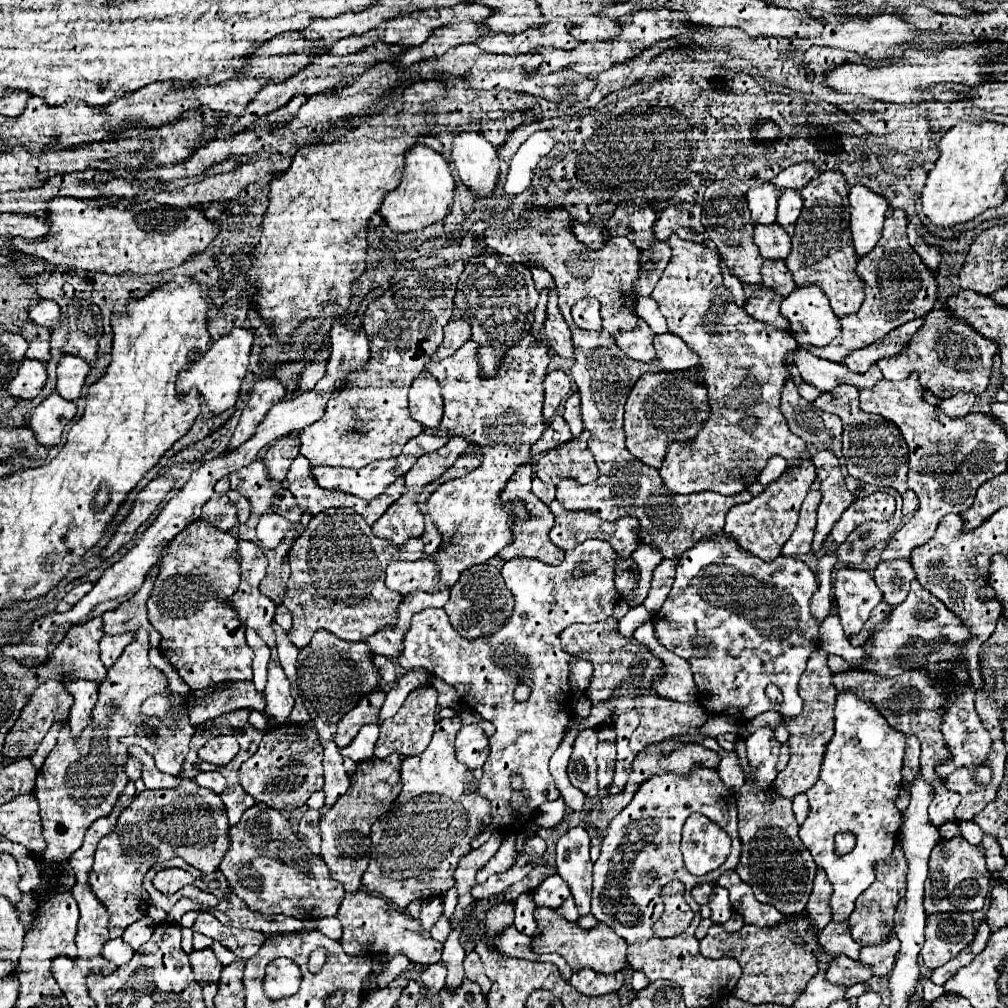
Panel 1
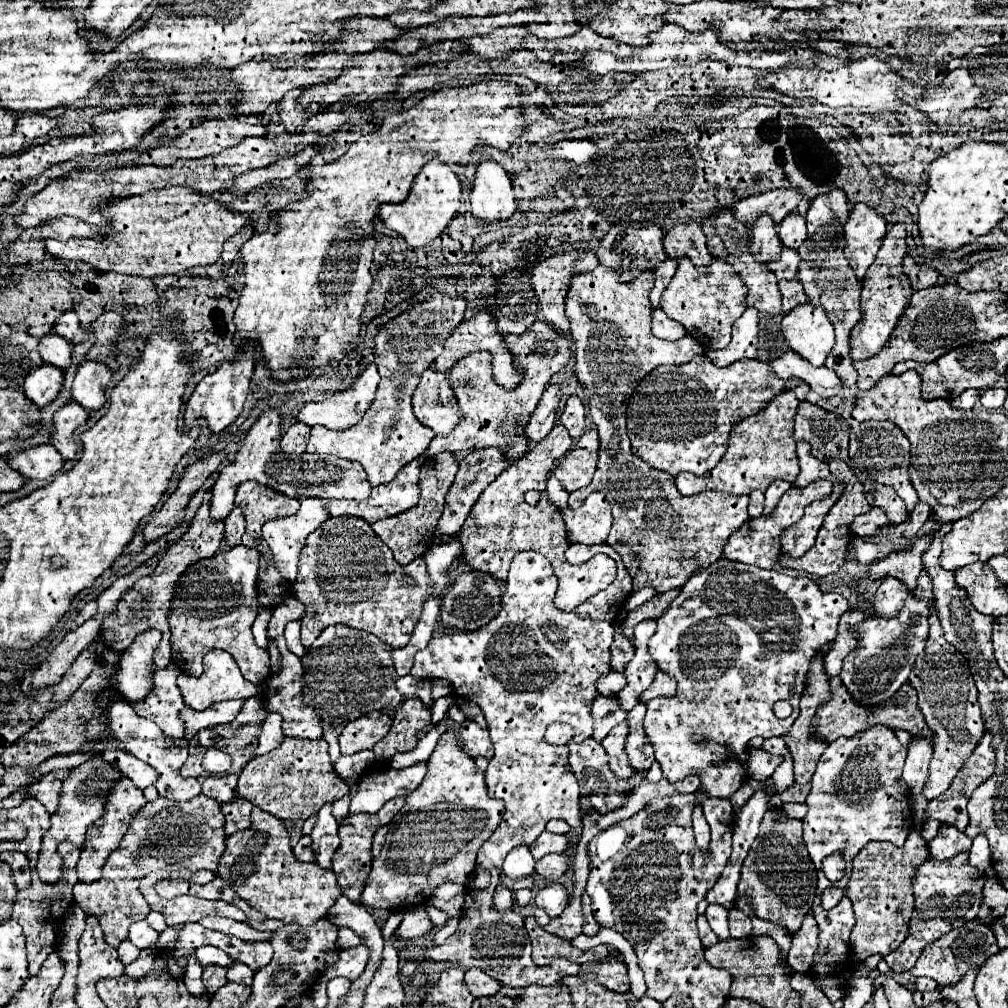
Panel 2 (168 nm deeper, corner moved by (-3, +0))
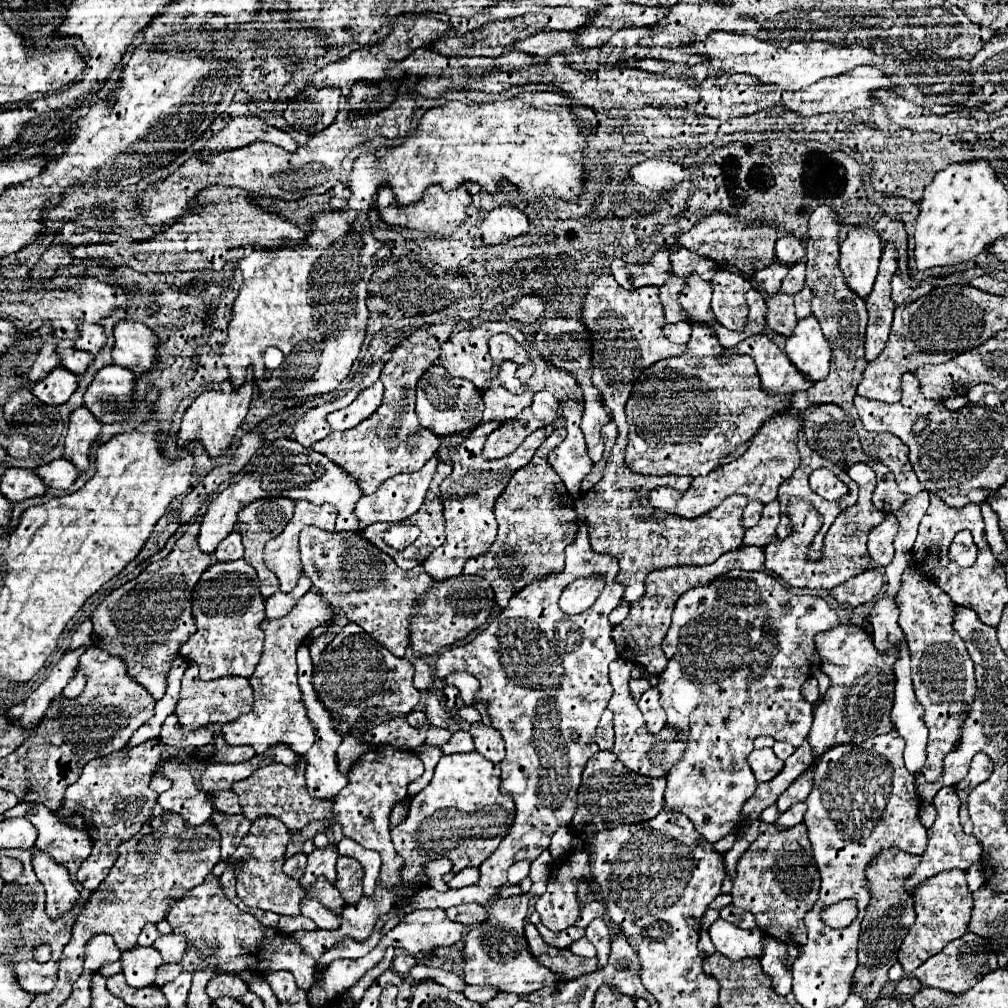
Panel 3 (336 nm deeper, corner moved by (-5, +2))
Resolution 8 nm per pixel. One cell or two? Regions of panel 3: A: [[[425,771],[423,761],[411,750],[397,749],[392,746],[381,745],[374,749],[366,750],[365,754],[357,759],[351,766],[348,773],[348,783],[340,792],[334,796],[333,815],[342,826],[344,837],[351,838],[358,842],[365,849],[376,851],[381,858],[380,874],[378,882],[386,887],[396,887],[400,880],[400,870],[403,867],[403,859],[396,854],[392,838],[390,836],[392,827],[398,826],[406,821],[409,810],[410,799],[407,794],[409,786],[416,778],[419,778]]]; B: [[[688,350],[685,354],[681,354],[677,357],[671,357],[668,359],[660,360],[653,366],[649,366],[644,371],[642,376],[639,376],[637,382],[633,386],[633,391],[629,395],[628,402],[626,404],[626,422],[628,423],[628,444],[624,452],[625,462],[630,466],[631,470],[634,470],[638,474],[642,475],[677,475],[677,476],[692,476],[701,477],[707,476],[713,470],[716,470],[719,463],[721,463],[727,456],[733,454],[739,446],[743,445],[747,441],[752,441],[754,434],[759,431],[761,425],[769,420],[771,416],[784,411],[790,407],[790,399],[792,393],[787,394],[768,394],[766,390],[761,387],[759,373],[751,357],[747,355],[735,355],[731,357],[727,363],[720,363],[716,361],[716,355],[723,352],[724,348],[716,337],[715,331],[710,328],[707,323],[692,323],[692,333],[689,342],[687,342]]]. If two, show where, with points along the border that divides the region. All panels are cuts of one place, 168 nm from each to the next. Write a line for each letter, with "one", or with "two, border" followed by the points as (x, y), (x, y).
A: two, border (407, 797), (399, 801), (390, 810), (388, 820), (391, 827)
B: one

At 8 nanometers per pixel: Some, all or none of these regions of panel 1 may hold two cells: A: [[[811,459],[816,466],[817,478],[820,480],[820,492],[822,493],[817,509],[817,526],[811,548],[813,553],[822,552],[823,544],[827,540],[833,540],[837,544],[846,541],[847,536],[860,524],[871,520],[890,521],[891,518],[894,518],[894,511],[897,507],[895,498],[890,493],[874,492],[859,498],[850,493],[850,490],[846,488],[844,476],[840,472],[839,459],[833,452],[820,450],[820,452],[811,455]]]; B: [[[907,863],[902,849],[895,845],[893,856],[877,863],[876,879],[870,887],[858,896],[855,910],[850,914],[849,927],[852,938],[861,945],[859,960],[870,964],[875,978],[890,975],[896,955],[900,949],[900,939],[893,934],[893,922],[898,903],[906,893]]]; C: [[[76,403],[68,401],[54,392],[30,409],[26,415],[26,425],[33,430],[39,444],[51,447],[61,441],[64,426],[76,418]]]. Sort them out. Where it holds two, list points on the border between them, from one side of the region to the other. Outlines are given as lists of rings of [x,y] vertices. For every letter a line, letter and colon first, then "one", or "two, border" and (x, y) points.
A: two, border (857, 498), (833, 524), (827, 534), (826, 537), (828, 539)
B: two, border (892, 933), (889, 933), (880, 941), (866, 943), (861, 946)
C: one

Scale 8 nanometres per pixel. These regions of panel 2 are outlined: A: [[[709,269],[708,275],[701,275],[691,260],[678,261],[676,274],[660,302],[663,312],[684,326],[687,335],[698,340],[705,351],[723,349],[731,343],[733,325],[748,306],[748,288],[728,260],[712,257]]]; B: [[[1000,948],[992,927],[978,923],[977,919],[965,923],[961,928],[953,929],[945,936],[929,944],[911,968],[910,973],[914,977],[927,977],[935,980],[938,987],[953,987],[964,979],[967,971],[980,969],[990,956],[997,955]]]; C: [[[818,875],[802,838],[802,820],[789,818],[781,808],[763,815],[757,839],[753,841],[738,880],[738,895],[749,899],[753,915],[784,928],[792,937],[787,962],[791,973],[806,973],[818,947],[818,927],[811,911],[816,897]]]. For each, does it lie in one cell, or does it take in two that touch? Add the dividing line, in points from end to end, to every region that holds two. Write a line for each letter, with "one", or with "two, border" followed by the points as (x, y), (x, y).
A: one
B: one
C: two, border (809, 913), (804, 916), (800, 927), (792, 937)

